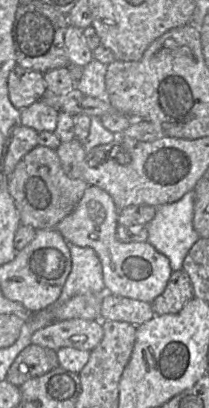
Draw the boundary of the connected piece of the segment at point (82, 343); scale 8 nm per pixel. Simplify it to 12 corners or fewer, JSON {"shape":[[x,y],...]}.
{"shape":[[101,320],[55,321],[31,336],[52,350],[92,351]]}

